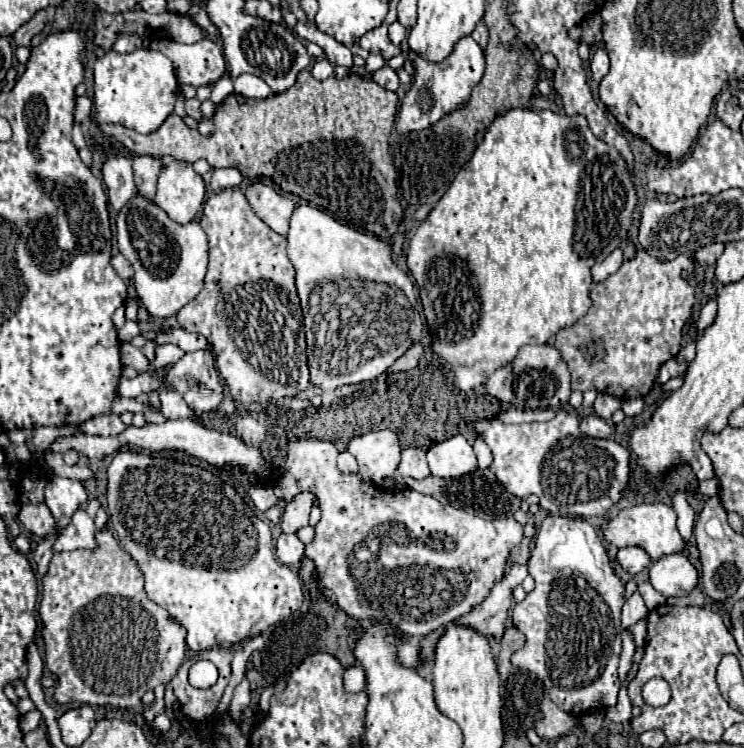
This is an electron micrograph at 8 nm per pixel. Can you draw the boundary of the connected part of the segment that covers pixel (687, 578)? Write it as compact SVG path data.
M673 553L653 561L649 567L649 583L665 597L687 595L697 585L697 569L685 555Z

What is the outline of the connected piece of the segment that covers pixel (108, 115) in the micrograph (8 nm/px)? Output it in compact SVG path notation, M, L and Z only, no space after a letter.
M155 49L133 53L109 51L95 61L93 83L93 123L97 127L115 123L137 133L153 133L173 113L177 101L177 77L167 55Z

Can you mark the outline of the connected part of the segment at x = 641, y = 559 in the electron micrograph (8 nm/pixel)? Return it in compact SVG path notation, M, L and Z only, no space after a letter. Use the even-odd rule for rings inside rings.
M623 547L617 553L617 561L629 575L637 575L639 571L647 569L651 565L651 557L641 547Z

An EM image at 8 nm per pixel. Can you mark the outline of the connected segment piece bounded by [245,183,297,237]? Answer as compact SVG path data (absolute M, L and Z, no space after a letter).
M255 183L245 191L245 197L255 211L255 215L267 223L275 233L283 235L289 231L289 217L293 215L293 209L297 207L291 199L277 193L273 187L267 187L263 183Z

